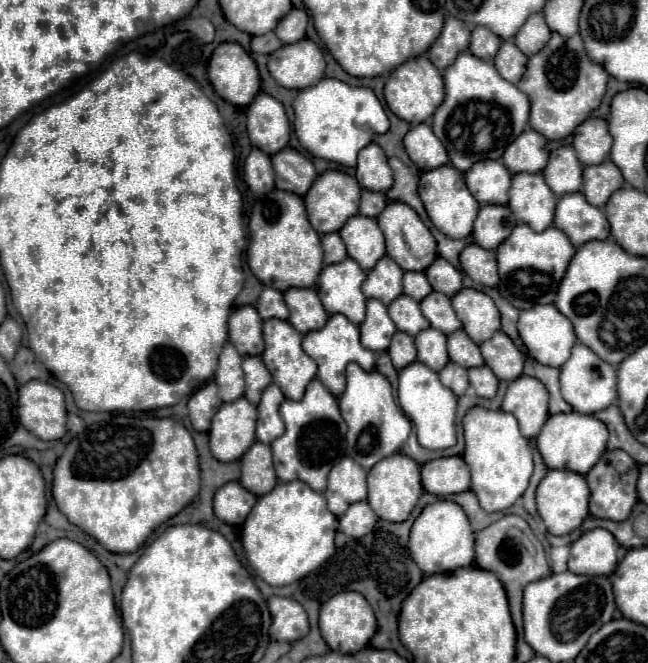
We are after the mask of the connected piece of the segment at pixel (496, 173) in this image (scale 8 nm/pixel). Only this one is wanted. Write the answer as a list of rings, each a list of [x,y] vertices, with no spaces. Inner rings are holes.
[[[484,160],[472,164],[464,174],[468,190],[478,200],[478,204],[506,204],[508,202],[508,182],[512,174],[498,160]]]

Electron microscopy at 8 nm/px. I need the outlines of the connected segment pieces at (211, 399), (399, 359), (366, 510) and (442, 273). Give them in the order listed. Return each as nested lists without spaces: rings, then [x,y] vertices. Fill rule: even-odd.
[[[208,382],[200,390],[196,390],[188,400],[188,416],[192,422],[192,428],[198,432],[208,432],[210,420],[220,408],[220,398],[216,390],[216,382]]]
[[[396,332],[392,336],[392,344],[388,348],[388,354],[392,358],[392,364],[396,370],[402,370],[406,364],[416,360],[416,344],[410,334]]]
[[[354,502],[346,514],[342,514],[338,518],[340,530],[352,538],[362,538],[368,532],[372,532],[374,522],[376,522],[376,514],[374,510],[368,506],[368,502]]]
[[[440,256],[424,272],[436,292],[452,296],[462,288],[462,274],[448,260],[444,260]]]

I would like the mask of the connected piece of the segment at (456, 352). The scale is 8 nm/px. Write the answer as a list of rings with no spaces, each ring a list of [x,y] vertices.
[[[456,330],[452,334],[448,334],[448,356],[452,362],[464,366],[464,368],[474,368],[474,366],[482,366],[484,358],[480,354],[478,344],[474,344],[464,330]]]

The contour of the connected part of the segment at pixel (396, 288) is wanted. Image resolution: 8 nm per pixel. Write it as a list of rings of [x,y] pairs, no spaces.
[[[384,256],[380,258],[380,262],[368,272],[364,284],[362,284],[362,292],[366,298],[376,298],[384,304],[392,302],[394,298],[398,298],[402,294],[402,268],[396,266],[396,262],[392,262],[392,258]]]

